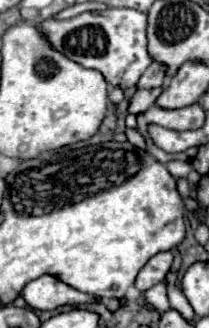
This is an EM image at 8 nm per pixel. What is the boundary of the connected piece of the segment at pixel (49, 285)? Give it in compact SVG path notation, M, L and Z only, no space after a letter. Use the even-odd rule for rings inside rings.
M52 274L38 276L36 280L28 282L22 290L28 306L34 310L54 310L64 304L84 304L92 302L92 296L64 284Z

